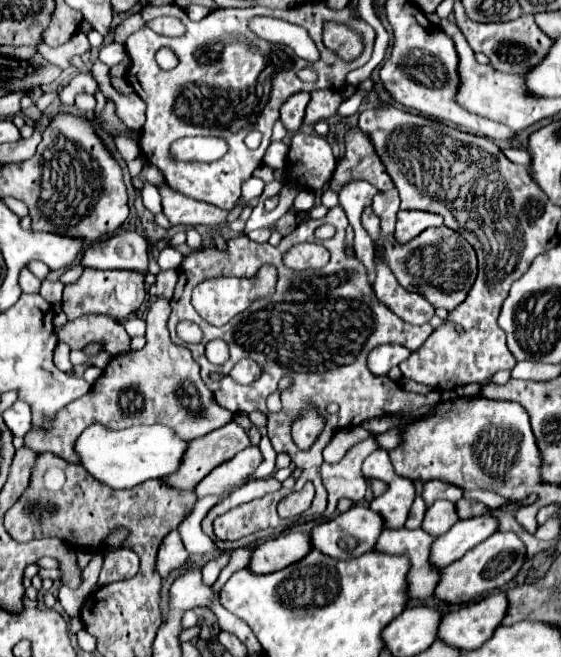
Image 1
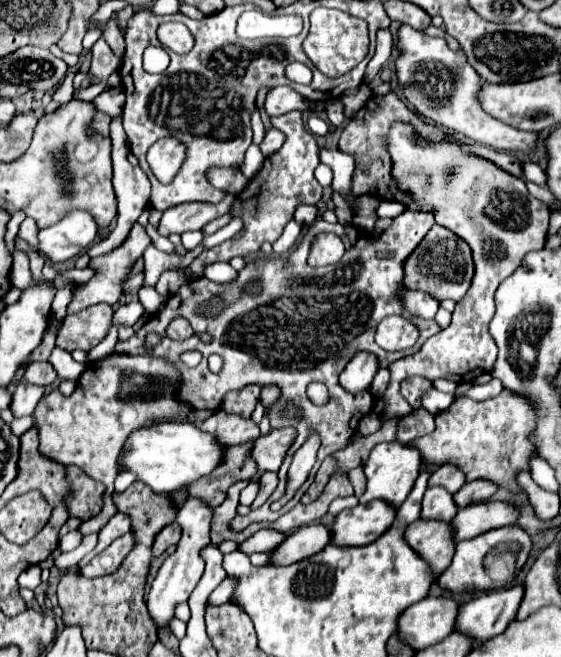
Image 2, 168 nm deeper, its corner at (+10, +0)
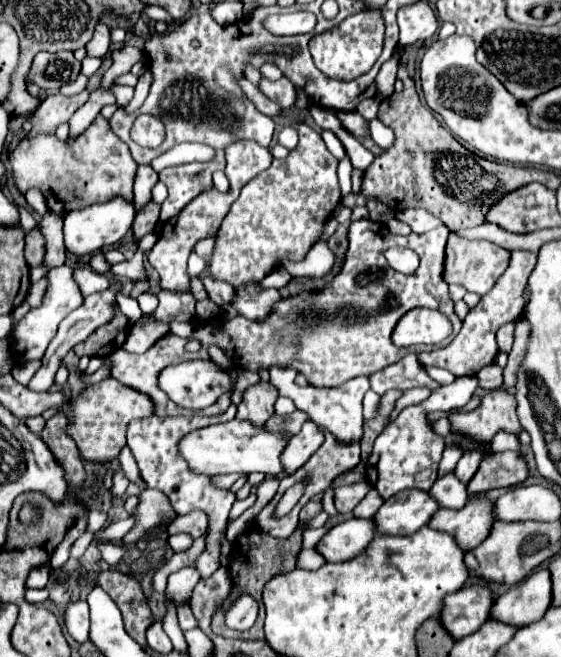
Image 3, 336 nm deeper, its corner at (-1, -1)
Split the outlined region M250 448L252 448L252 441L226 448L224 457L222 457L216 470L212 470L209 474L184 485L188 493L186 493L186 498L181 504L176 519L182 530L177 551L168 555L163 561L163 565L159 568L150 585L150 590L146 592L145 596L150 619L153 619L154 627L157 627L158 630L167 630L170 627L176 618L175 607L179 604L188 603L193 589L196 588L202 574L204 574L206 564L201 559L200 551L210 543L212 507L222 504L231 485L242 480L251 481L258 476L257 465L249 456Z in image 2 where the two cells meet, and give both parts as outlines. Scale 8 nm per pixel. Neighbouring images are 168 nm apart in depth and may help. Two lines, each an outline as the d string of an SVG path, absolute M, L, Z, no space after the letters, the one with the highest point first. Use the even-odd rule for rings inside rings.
M252 441L226 448L224 457L216 470L185 484L186 498L205 502L209 507L222 504L231 485L242 480L251 481L258 476L257 465L249 456Z
M189 499L183 501L181 509L177 514L177 524L179 524L182 533L177 551L168 555L159 568L156 577L150 585L150 590L146 592L146 607L153 619L154 627L158 630L167 630L172 624L175 616L175 607L179 604L188 603L193 589L204 574L205 562L201 559L200 551L210 543L210 525L213 510L202 500Z

